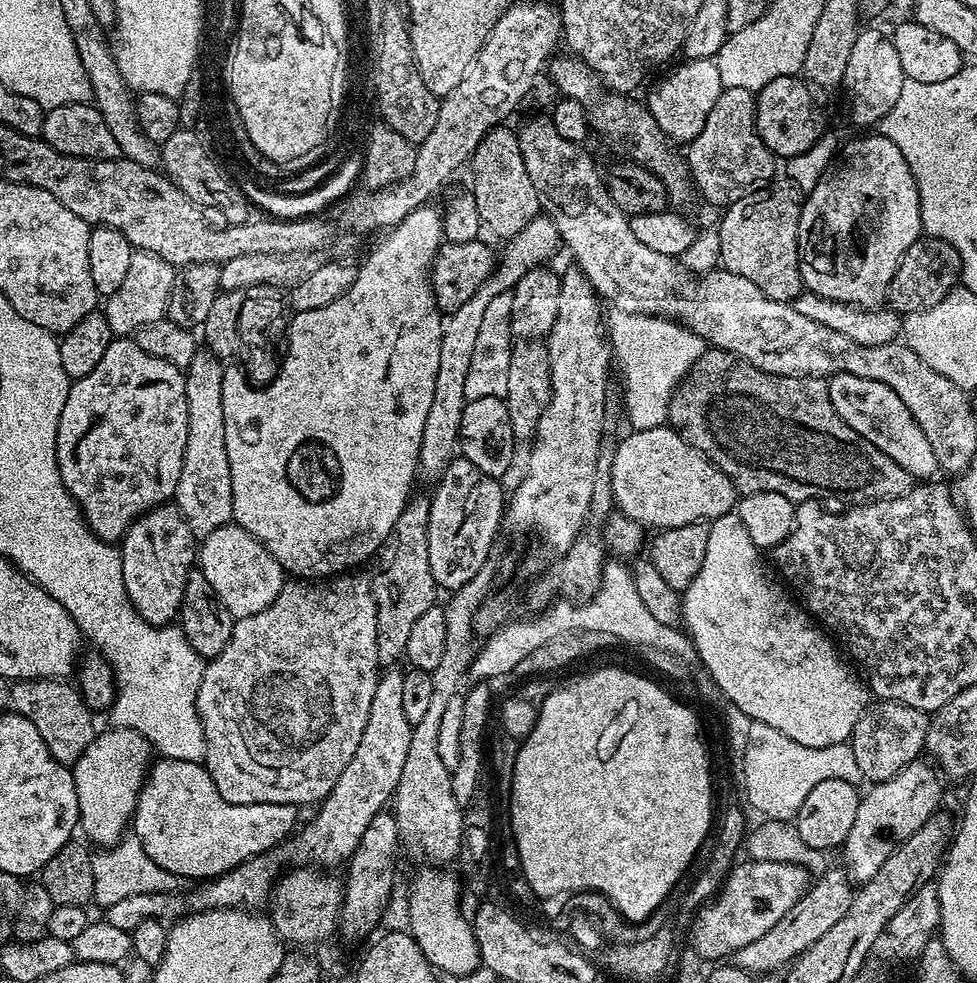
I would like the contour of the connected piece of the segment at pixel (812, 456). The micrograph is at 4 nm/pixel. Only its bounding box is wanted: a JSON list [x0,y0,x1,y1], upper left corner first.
[667,348,914,506]

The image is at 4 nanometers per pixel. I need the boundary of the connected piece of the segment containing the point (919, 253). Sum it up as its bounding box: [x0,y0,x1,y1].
[887,235,960,314]

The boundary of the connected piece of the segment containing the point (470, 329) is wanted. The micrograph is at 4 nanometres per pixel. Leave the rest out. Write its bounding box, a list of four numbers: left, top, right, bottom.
[419,214,562,474]

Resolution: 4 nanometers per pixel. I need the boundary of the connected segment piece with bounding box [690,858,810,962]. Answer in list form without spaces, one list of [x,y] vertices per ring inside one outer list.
[[[751,858],[745,859],[745,861],[745,864],[740,862],[735,865],[721,885],[720,891],[696,912],[690,925],[690,933],[692,932],[691,951],[699,956],[701,961],[720,962],[725,958],[735,957],[736,952],[742,950],[742,946],[750,946],[750,942],[758,942],[758,938],[762,938],[762,934],[766,934],[766,930],[770,930],[770,926],[776,925],[781,918],[786,918],[786,910],[790,910],[790,906],[794,906],[794,902],[803,898],[804,893],[810,887],[809,869],[803,868],[801,864],[753,860]]]

